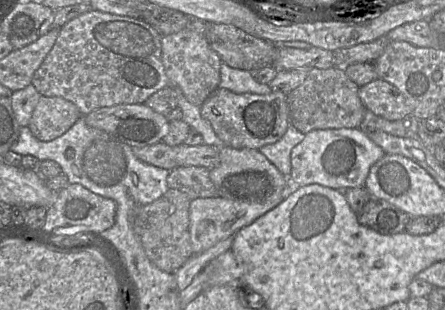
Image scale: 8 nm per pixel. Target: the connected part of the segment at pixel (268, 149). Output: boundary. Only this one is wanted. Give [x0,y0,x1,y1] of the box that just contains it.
[259,122,304,177]

